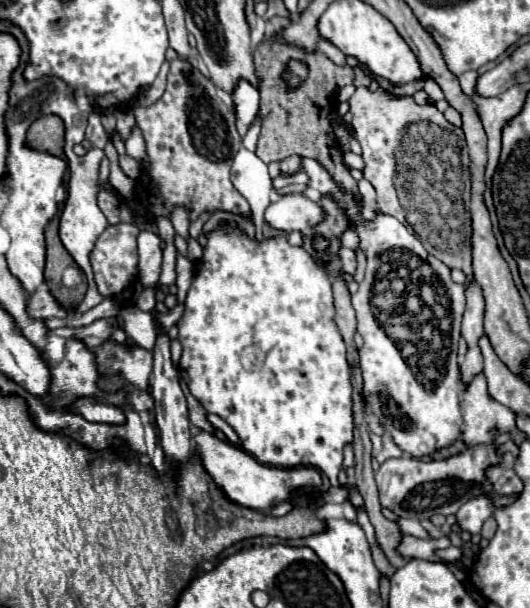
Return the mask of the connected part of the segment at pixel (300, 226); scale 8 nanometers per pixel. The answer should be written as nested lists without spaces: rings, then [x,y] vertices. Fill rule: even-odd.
[[[285,194],[265,210],[265,220],[281,232],[307,232],[323,220],[323,210],[305,194]]]

